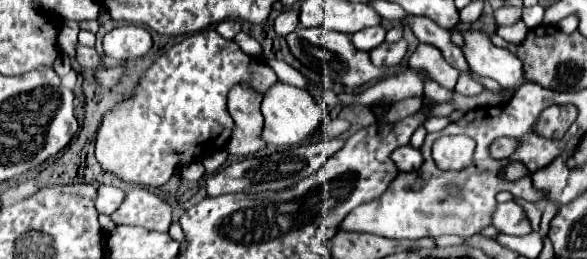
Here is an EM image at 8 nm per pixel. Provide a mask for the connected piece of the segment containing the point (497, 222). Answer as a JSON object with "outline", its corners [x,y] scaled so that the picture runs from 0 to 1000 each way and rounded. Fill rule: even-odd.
{"outline":[[[865,776],[845,799],[838,869],[864,907],[899,907],[906,892],[903,846],[896,838],[896,815],[879,776]]]}

